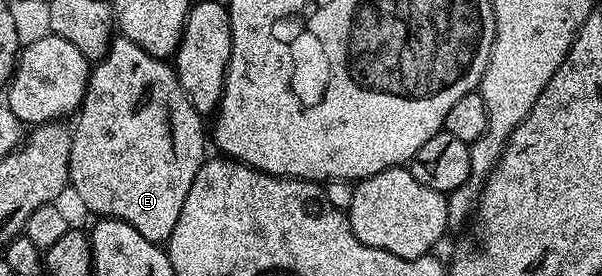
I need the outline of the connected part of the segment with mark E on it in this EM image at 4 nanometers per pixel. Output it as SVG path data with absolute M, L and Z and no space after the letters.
M114 35L112 42L109 43L108 54L92 65L89 85L85 91L85 101L81 104L76 120L77 128L75 124L72 129L73 141L71 142L71 162L69 163L71 192L81 199L81 204L87 211L94 212L94 217L122 220L127 222L127 226L135 226L135 230L139 230L139 234L143 234L143 238L147 238L151 243L164 245L171 238L171 230L175 230L175 222L179 222L179 213L183 210L183 201L187 198L187 190L191 190L191 182L195 182L195 174L199 174L202 164L207 159L207 153L205 153L207 128L206 125L205 128L201 125L202 113L197 112L195 106L191 106L191 102L187 102L187 94L183 94L183 90L179 86L176 67L172 63L147 54L147 50L143 50L143 46L135 46L135 42L131 42L125 36Z

